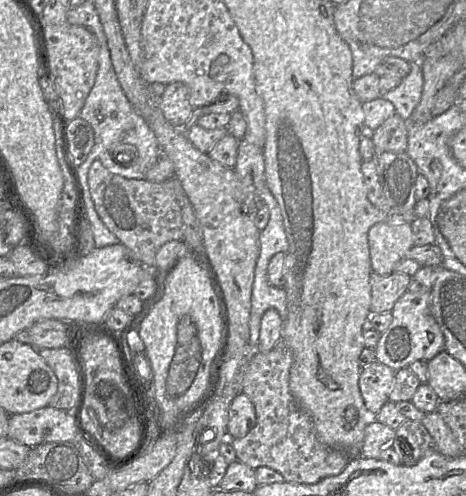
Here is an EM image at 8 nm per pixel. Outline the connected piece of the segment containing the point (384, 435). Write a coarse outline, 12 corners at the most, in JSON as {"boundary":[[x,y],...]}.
{"boundary":[[373,418],[361,456],[402,464],[396,430]]}

